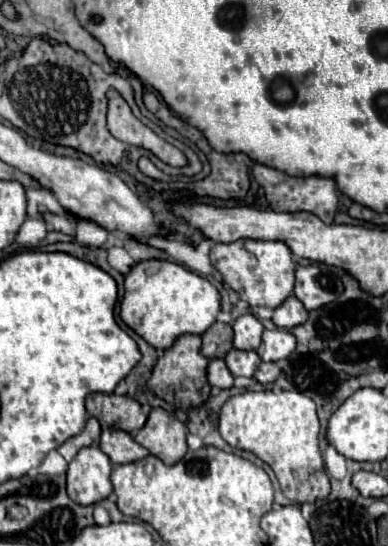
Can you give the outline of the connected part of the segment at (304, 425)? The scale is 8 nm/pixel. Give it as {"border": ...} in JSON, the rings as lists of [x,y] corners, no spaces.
{"border":[[[263,390],[243,392],[229,398],[219,414],[221,438],[239,450],[249,450],[267,462],[283,494],[295,502],[315,502],[329,496],[329,476],[325,474],[321,450],[319,450],[319,418],[315,402],[301,392],[287,390]]]}

